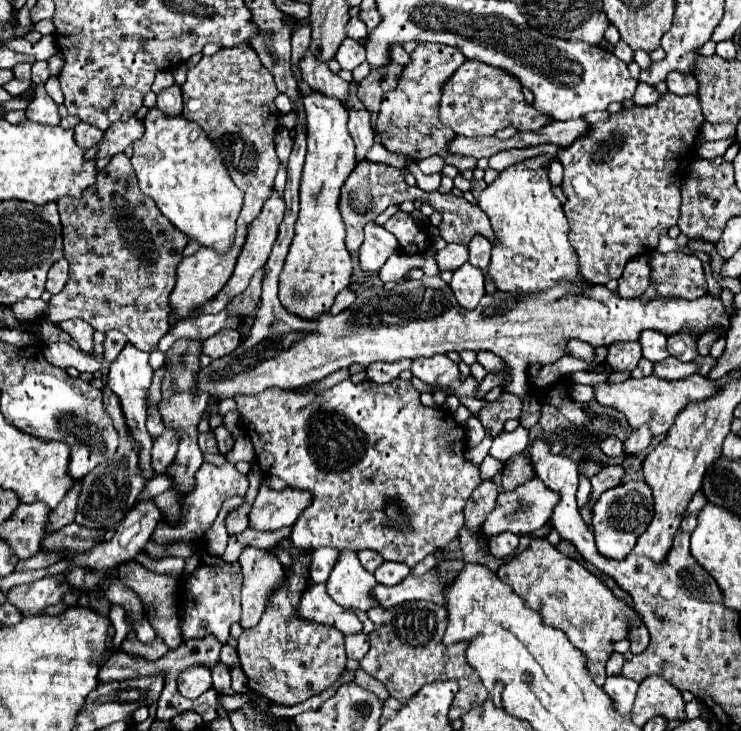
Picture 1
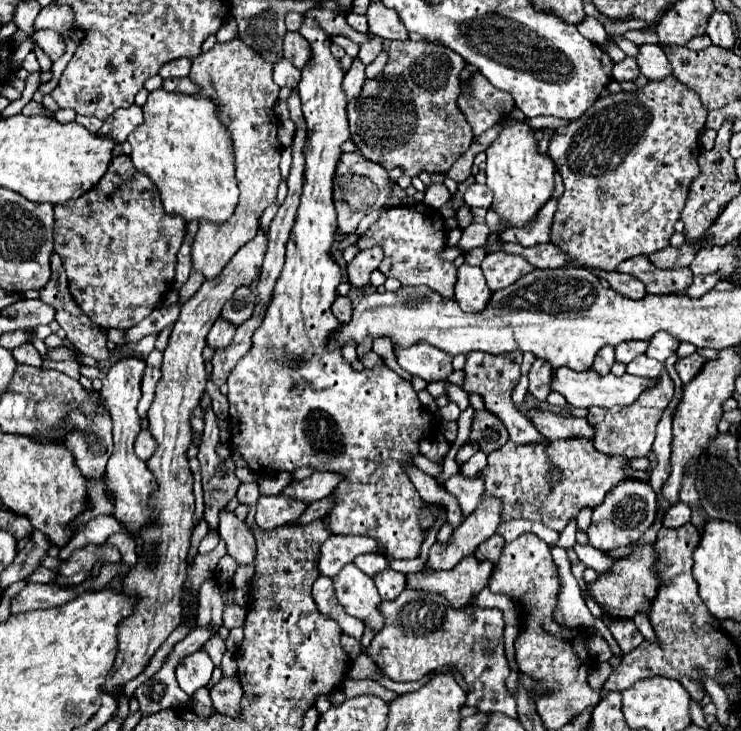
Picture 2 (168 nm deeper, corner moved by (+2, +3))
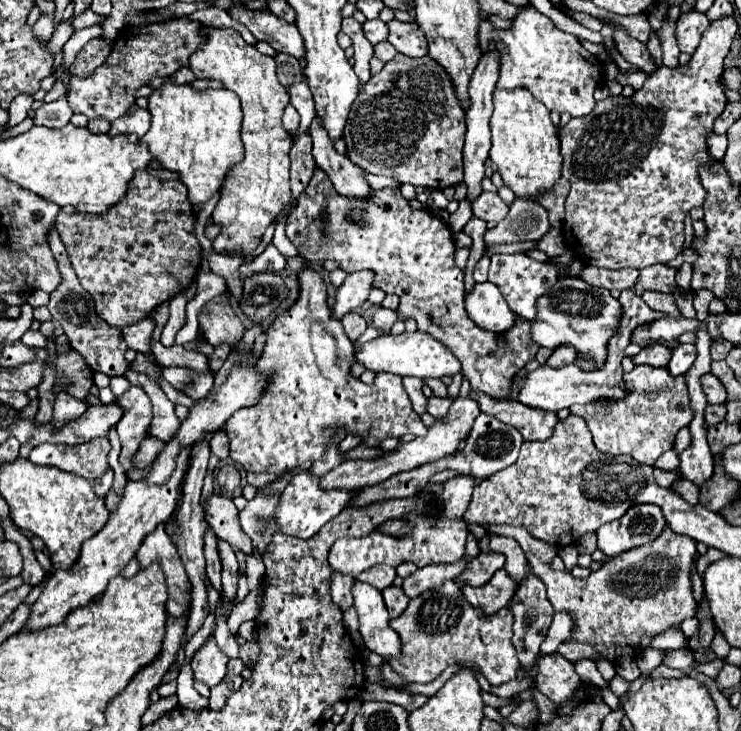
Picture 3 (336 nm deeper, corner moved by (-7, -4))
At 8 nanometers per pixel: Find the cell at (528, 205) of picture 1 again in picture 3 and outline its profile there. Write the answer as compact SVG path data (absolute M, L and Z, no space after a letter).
M495 89L493 103L493 147L489 151L489 159L497 165L497 171L503 177L503 185L509 187L517 199L535 201L549 193L561 177L563 157L559 155L557 127L551 123L549 111L543 109L543 105L537 105L537 101L533 101L527 89Z

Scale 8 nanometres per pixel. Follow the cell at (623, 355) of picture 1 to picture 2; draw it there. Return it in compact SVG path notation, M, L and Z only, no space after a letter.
M642 340L622 342L620 346L616 346L616 360L622 364L630 364L636 356L644 354L646 348L648 348L648 342L642 342Z

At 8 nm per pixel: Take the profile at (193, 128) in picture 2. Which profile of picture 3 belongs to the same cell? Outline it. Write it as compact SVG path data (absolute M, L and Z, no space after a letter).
M165 83L149 97L151 129L139 139L149 153L167 171L177 173L187 187L193 207L205 205L215 193L225 187L227 173L245 157L241 141L241 105L239 97L227 89L195 91L189 85Z

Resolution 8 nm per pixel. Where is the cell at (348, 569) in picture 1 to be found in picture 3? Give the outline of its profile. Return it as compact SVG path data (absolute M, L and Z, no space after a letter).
M355 581L353 599L365 645L381 657L397 657L401 651L401 641L399 635L389 627L389 613L385 609L381 591L373 589L373 585Z

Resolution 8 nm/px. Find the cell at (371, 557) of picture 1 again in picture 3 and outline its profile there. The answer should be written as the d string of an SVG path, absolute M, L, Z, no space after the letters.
M375 565L375 567L367 569L367 571L363 571L357 579L363 581L363 583L373 585L377 589L385 589L385 587L389 587L393 583L395 577L397 577L397 573L395 573L393 567L389 567L389 565Z

